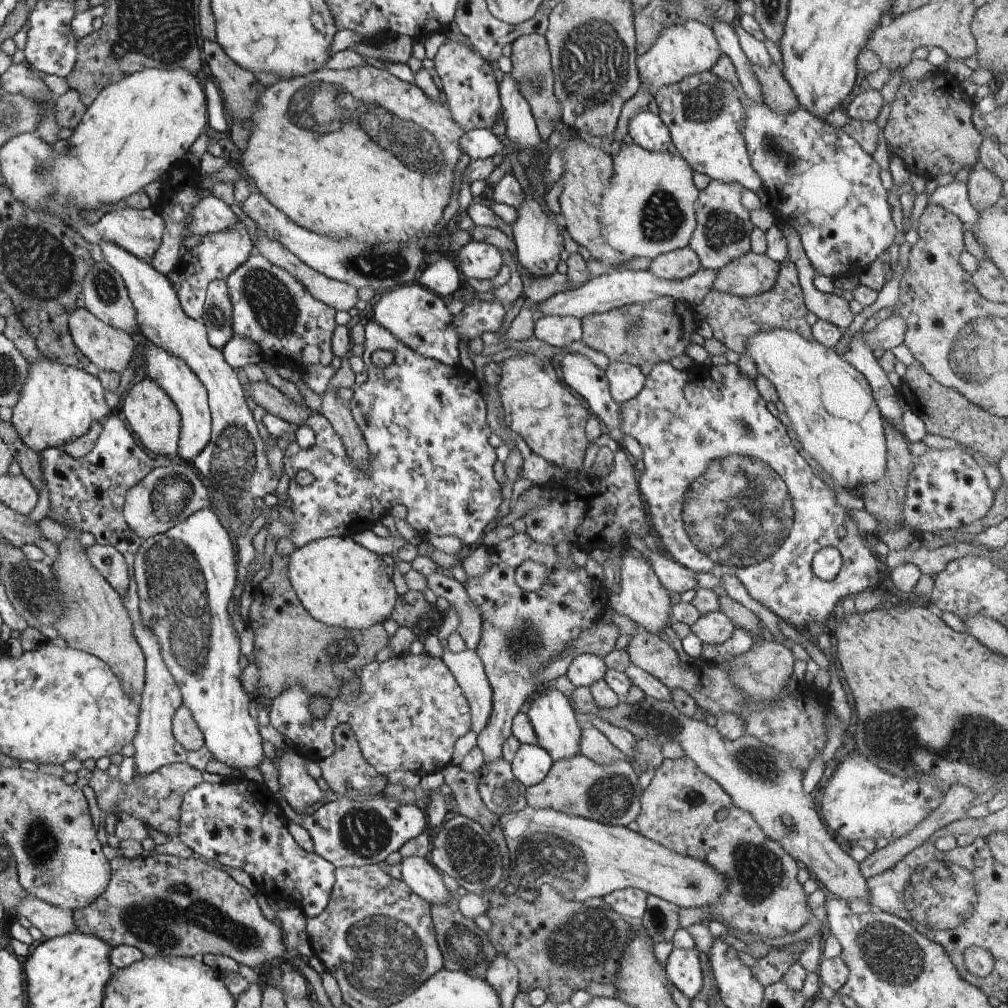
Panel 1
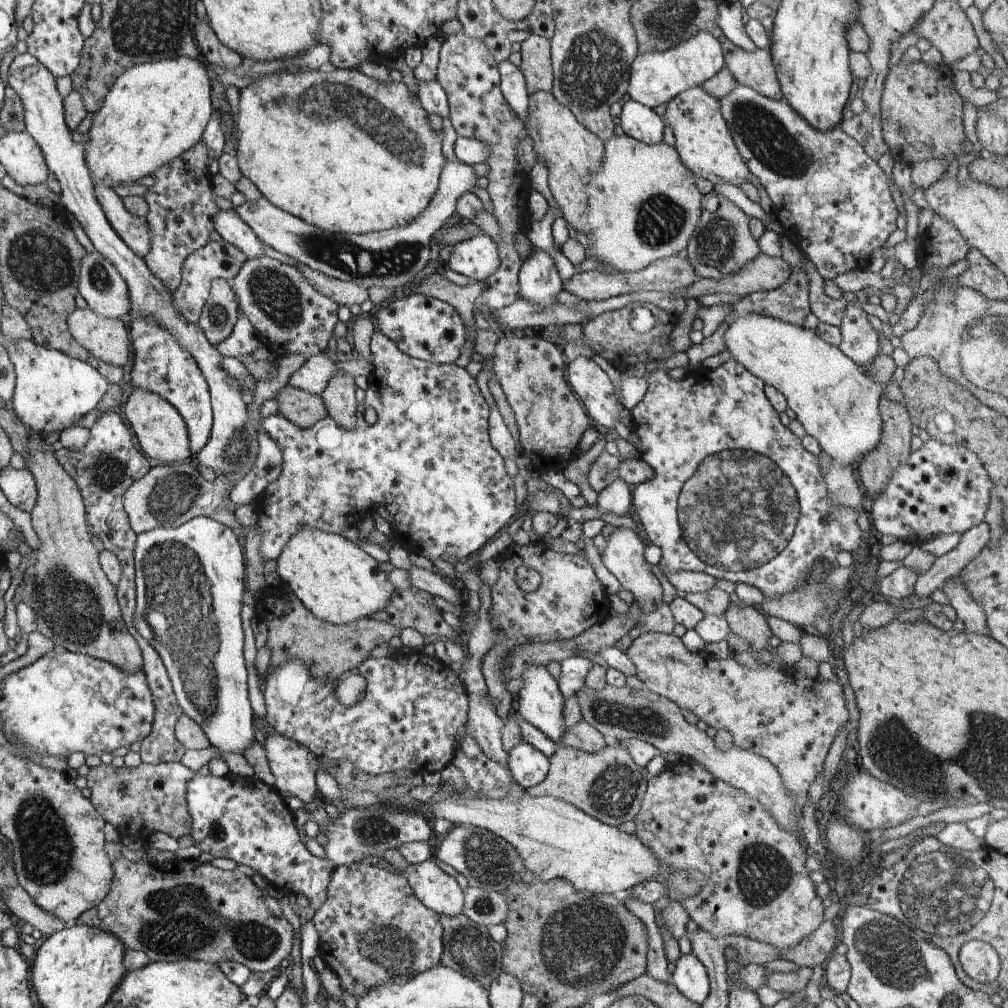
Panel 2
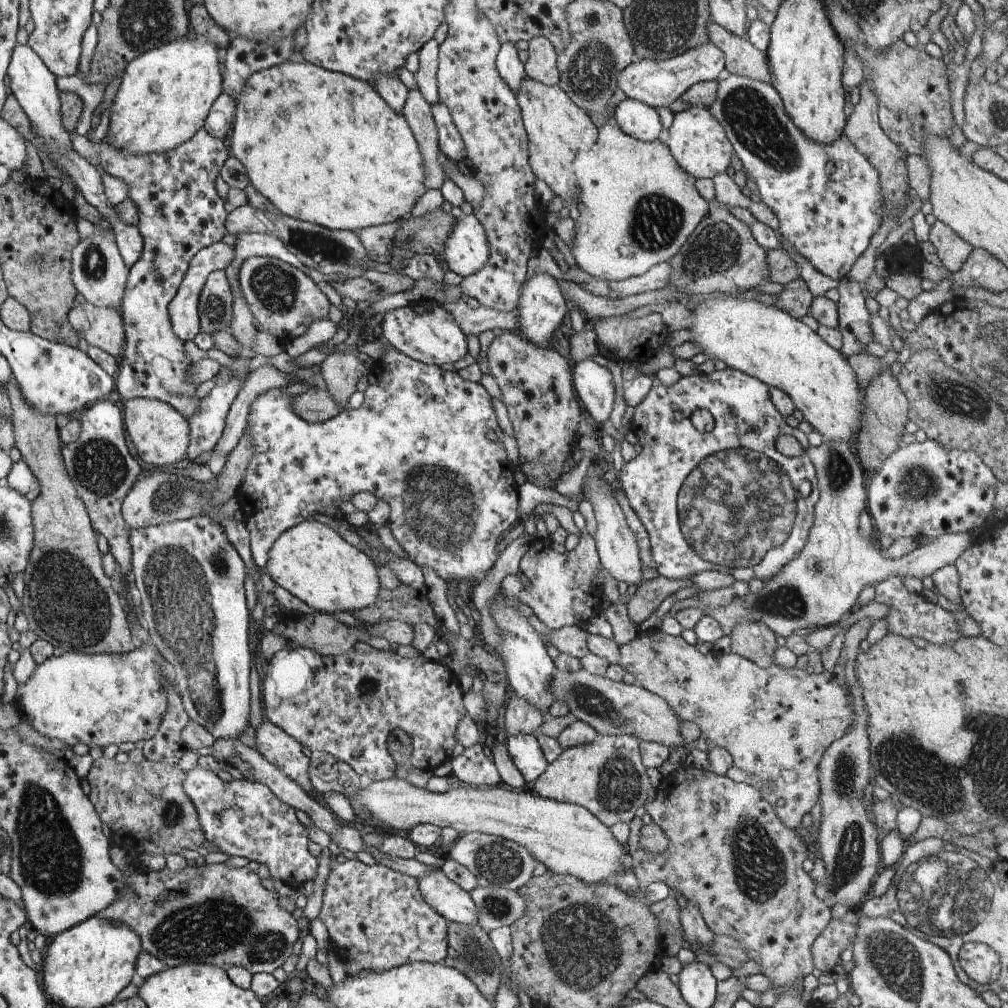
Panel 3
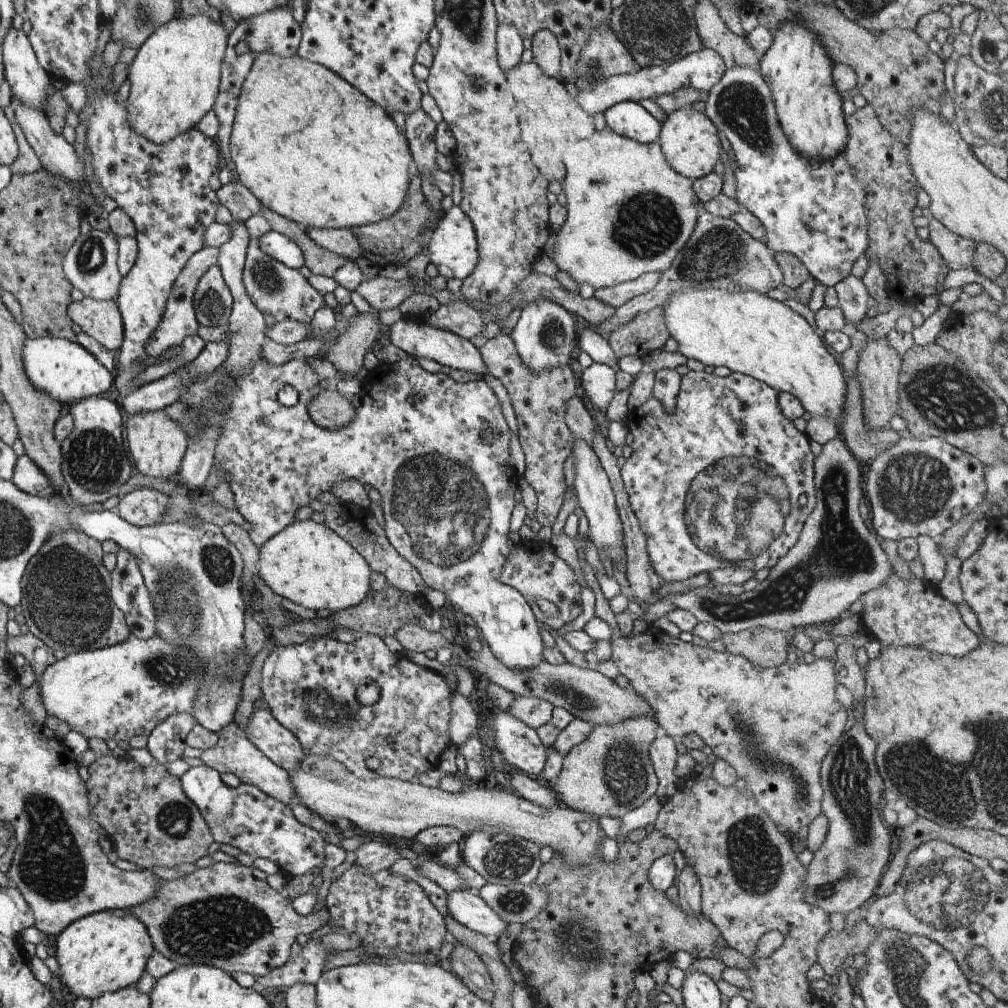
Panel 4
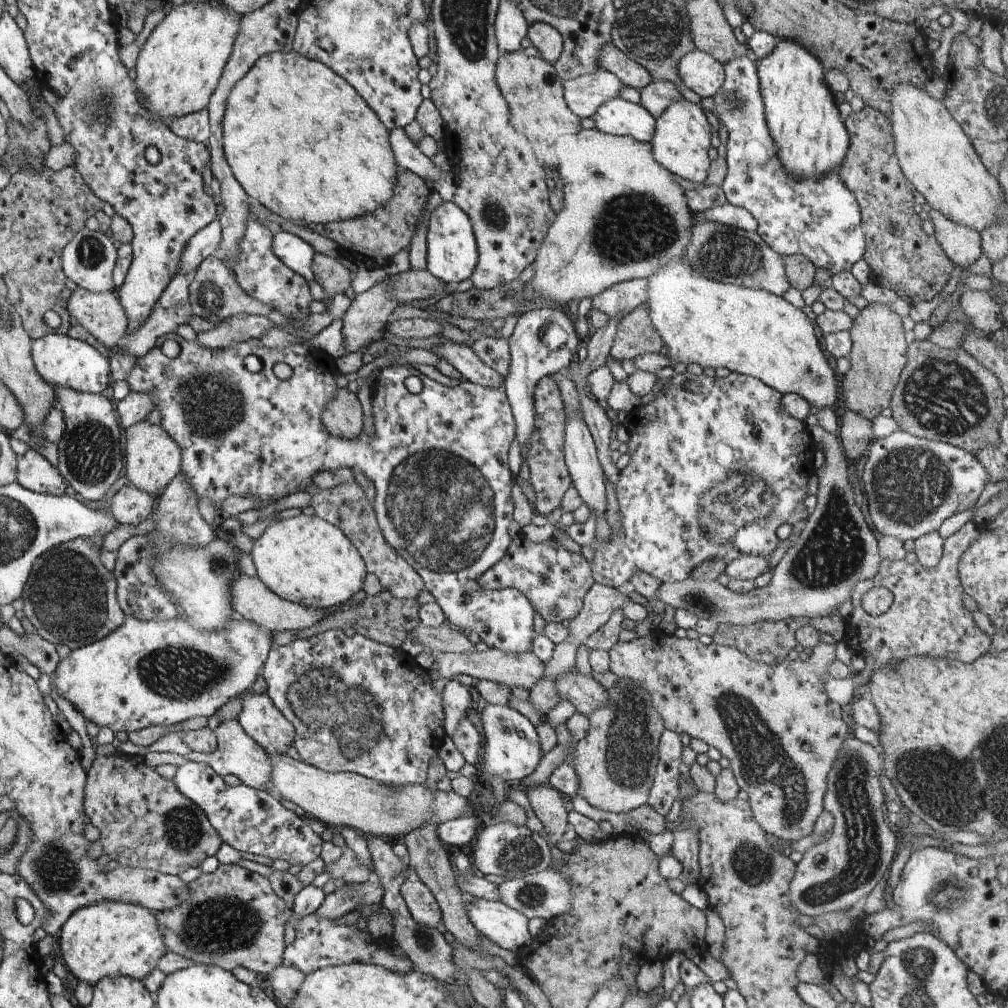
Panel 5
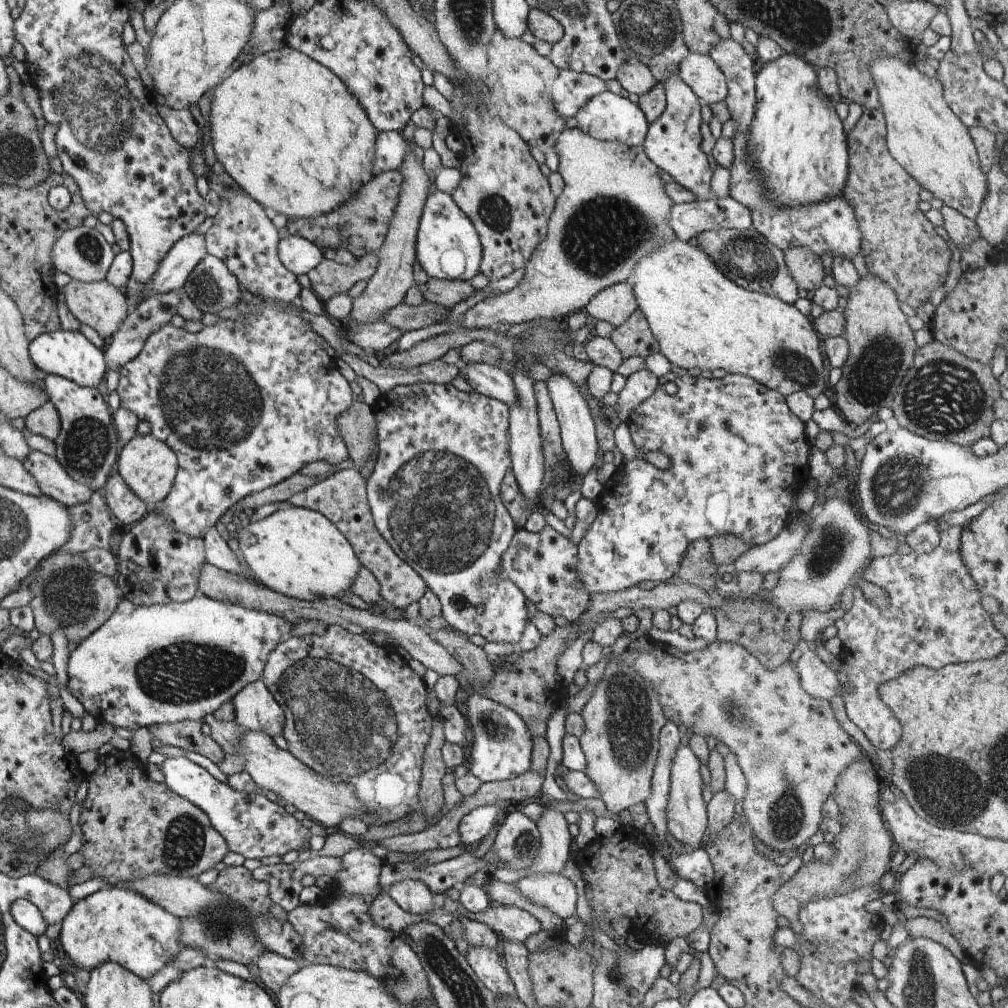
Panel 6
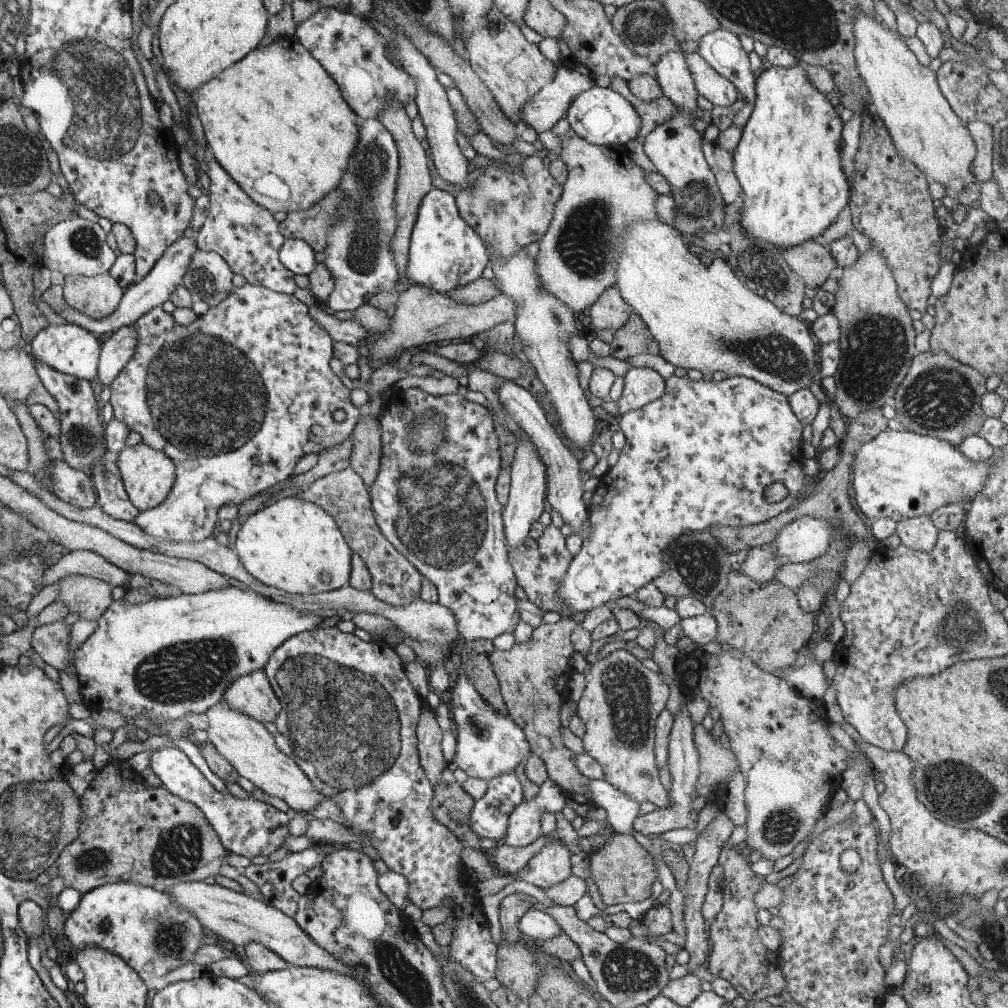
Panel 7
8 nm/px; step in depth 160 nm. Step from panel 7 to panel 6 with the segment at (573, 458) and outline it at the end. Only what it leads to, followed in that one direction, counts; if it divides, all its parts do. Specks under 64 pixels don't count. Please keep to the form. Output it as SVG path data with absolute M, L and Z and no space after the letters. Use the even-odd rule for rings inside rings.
M460 362L462 378L469 384L470 389L478 391L490 398L505 402L509 408L514 404L517 392L510 374L488 363Z

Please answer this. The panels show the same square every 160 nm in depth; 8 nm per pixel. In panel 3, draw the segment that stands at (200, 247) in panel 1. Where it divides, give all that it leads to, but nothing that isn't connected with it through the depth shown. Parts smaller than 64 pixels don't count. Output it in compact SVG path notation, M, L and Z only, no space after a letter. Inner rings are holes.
M218 241L202 249L197 253L196 257L193 257L192 262L190 262L189 270L181 282L180 289L178 289L176 296L173 298L172 304L169 305L169 315L172 319L173 329L176 331L177 337L181 338L184 342L194 340L196 334L201 332L198 305L208 275L214 271L224 271L232 260L234 260L234 254L234 246Z

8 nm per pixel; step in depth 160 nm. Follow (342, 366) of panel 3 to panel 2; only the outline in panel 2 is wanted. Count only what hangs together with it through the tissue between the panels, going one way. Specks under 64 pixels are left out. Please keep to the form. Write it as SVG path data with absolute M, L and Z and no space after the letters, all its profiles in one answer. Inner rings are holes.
M340 371L328 381L325 391L321 394L328 416L347 429L353 429L357 424L354 390L354 378Z

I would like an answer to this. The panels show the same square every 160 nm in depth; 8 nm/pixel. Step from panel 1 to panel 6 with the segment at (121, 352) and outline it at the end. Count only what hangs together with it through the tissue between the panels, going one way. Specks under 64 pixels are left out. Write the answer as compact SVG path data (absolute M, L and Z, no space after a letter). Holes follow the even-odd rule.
M72 279L62 289L64 290L64 298L69 311L80 323L88 324L88 326L94 328L103 339L113 336L124 324L126 308L128 308L126 298L124 298L124 294L118 288L114 288L114 285L107 280L83 283L82 281Z

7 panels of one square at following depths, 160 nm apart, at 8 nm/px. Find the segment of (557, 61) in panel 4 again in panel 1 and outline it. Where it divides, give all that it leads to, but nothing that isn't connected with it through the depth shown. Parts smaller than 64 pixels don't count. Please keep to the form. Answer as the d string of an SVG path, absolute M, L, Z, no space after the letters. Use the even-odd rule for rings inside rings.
M529 34L518 37L512 42L510 58L513 64L511 77L517 81L519 91L532 108L542 140L546 140L552 134L555 125L561 121L561 106L554 98L555 78L551 68L551 54L545 35Z

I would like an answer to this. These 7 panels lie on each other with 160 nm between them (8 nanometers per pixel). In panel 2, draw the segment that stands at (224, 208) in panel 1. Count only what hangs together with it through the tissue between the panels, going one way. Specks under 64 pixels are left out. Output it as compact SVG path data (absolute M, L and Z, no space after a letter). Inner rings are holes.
M220 209L216 218L216 230L221 238L230 244L237 246L242 252L247 254L248 259L253 259L264 254L262 244L264 244L257 234L239 217L233 209Z

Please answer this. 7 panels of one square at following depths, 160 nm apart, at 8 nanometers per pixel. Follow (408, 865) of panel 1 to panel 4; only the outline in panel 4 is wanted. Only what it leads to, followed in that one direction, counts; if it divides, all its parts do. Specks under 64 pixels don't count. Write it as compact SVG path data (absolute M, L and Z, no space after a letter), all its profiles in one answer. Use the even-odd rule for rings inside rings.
M453 890L447 893L450 916L471 931L497 939L508 926L473 890Z

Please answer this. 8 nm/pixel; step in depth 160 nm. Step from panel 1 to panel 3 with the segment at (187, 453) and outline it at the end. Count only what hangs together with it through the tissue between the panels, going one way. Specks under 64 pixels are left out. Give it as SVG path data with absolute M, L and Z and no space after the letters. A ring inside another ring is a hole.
M200 129L189 141L183 142L180 146L163 153L150 153L147 155L130 155L122 154L122 151L118 151L116 147L113 147L107 142L107 138L104 138L100 144L97 145L98 153L100 154L100 164L103 166L103 172L106 172L112 176L122 178L130 186L129 196L136 204L139 210L139 223L137 224L144 238L144 255L136 262L136 264L129 267L129 280L128 289L125 290L125 296L122 299L120 308L122 309L122 318L125 318L126 329L126 348L123 350L123 354L119 361L121 364L120 370L116 374L118 392L122 395L125 401L135 398L147 398L158 399L164 402L170 402L176 410L182 410L182 414L186 414L186 418L193 417L201 409L201 400L196 398L196 388L199 384L192 378L191 370L193 364L186 353L184 352L184 341L177 337L176 331L173 329L172 319L169 315L169 305L172 304L173 298L176 296L178 289L180 289L181 282L185 278L185 274L189 270L190 262L193 257L197 256L197 253L207 246L213 245L215 242L221 241L222 238L226 238L226 222L230 218L230 202L226 202L217 191L217 178L220 174L220 168L224 164L224 160L228 158L228 152L226 152L226 146L222 144L223 140L216 140L214 136L210 136L206 130Z

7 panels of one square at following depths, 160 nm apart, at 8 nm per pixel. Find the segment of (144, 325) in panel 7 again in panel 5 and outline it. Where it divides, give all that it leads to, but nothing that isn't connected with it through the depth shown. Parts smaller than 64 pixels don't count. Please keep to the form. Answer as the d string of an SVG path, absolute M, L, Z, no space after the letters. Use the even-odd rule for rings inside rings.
M170 333L166 336L163 336L162 338L160 338L160 340L158 340L157 345L155 347L152 347L149 351L148 354L146 354L146 356L140 357L138 358L138 361L136 362L136 366L134 366L134 368L132 369L130 376L127 378L127 382L130 385L130 389L131 391L134 392L139 392L139 393L148 393L151 394L154 398L155 398L155 408L160 410L160 412L162 413L162 421L161 421L161 427L166 430L166 432L168 432L168 434L170 434L170 436L181 446L182 450L184 450L184 463L181 466L181 472L185 474L185 477L190 481L190 484L193 486L193 489L197 492L197 499L200 501L202 498L204 497L208 497L210 498L210 500L212 500L213 502L216 503L216 508L219 511L220 510L220 506L221 506L221 502L224 500L228 500L228 498L230 498L230 496L234 496L234 495L238 495L239 497L246 497L246 496L250 496L250 498L252 498L252 501L254 502L254 498L258 498L260 500L262 500L263 505L267 505L267 504L271 504L272 502L276 502L279 498L284 497L286 495L292 494L294 492L298 492L298 491L304 491L305 488L312 483L312 478L314 478L315 474L318 474L319 472L324 472L324 471L333 471L336 469L343 469L343 468L349 468L350 470L352 468L354 468L354 470L360 470L360 472L364 473L367 478L370 478L371 483L374 484L374 488L375 488L375 502L373 504L373 508L374 508L374 512L377 518L377 523L379 524L379 529L382 531L382 536L384 536L384 540L386 540L386 542L392 547L394 548L394 550L400 555L402 556L402 558L404 558L404 560L406 560L406 562L422 577L422 580L424 580L424 584L425 584L425 589L430 591L437 599L437 603L442 607L443 613L445 614L445 618L446 621L448 621L450 624L452 624L454 627L456 628L460 628L460 630L468 633L469 631L476 631L478 633L478 636L480 636L481 640L483 640L484 642L486 642L486 644L489 647L501 650L503 653L506 654L522 654L522 653L529 653L531 651L531 646L532 646L532 641L533 638L535 637L535 631L534 631L534 613L535 610L533 609L533 606L531 605L531 602L529 601L529 598L523 593L520 592L520 590L515 589L514 587L506 587L503 589L485 589L482 588L480 586L479 583L479 578L489 569L492 568L497 562L500 562L500 560L502 560L502 558L504 558L504 555L506 554L506 551L508 550L508 547L510 546L511 543L511 539L512 536L510 536L510 532L509 532L509 526L510 523L512 522L513 519L513 502L512 502L512 495L511 495L511 484L514 482L514 476L512 475L512 473L510 473L510 467L508 467L508 459L507 459L507 452L508 450L510 450L510 443L512 442L512 440L514 440L515 438L515 420L511 411L511 407L509 406L509 400L507 399L507 394L505 393L505 388L504 387L496 387L496 388L488 388L485 386L482 386L481 384L474 384L473 382L467 381L466 379L463 379L462 381L460 381L459 384L456 384L456 386L445 386L444 384L437 382L436 380L429 378L428 376L422 374L422 372L420 372L418 369L412 367L412 365L398 365L397 363L393 364L390 367L384 367L381 370L381 376L378 379L377 383L374 386L375 392L372 395L371 398L371 405L372 405L372 417L373 417L373 425L375 430L375 434L370 438L365 434L361 434L358 435L355 439L341 439L340 437L334 437L333 435L331 435L329 433L329 431L326 430L326 427L324 426L324 422L322 422L322 412L324 412L324 408L326 408L326 406L328 406L329 402L333 400L334 396L336 396L336 382L334 382L334 372L332 372L332 366L330 366L330 364L326 364L326 362L330 362L330 358L328 358L328 356L326 356L326 354L324 354L324 352L316 352L316 348L312 348L312 347L307 347L306 345L300 345L300 344L295 344L292 345L290 347L287 348L268 348L268 347L252 347L251 345L247 344L246 342L244 343L236 343L233 345L230 345L229 347L226 347L225 349L222 350L213 350L211 351L210 349L206 349L205 347L202 347L200 343L198 343L196 340L195 341L189 341L186 340L184 338L181 338L180 335L178 335L177 333ZM165 339L174 339L176 340L180 347L181 347L181 352L178 356L176 356L175 358L169 358L168 356L164 355L162 353L162 349L161 349L161 343L162 341L164 341ZM248 354L254 354L254 356L257 356L259 358L259 360L261 361L261 370L258 371L257 373L253 373L250 372L246 369L246 367L244 367L244 358L246 358L246 356L248 356ZM278 362L284 362L284 364L288 364L288 366L290 366L290 368L292 368L292 375L290 376L290 378L286 379L286 380L281 380L278 379L278 377L276 377L276 375L274 375L274 372L272 371L272 367L274 366L274 364L278 363ZM204 374L206 374L206 376L216 376L216 378L222 378L222 380L224 380L224 382L228 382L228 384L234 384L234 386L236 386L236 390L238 390L238 392L240 392L240 394L242 394L242 402L244 402L244 404L242 404L242 412L240 412L240 406L236 406L236 404L238 404L238 400L236 400L236 396L238 396L238 394L236 394L236 392L234 392L234 390L232 390L232 388L226 388L226 390L224 390L224 388L220 388L220 386L214 386L214 388L208 388L208 392L210 392L210 398L212 398L212 400L214 400L214 402L216 402L216 410L218 410L218 412L216 412L216 414L218 414L218 416L216 416L216 420L214 420L214 424L216 424L216 426L220 426L220 428L230 428L230 424L232 424L232 422L236 422L236 424L234 424L234 426L232 426L232 428L230 428L230 440L250 440L250 482L248 482L248 470L246 470L246 454L244 454L244 458L242 458L242 448L244 448L244 446L246 446L246 442L236 442L236 444L234 444L234 442L230 442L230 440L228 440L228 442L224 442L224 446L222 446L222 444L220 444L220 448L218 448L218 446L214 446L214 444L212 444L212 442L208 442L208 440L206 440L206 438L204 438L204 440L202 440L202 438L200 438L200 436L198 436L198 432L196 432L196 430L192 430L192 426L190 426L190 424L188 424L188 422L186 422L186 412L184 412L184 400L182 400L182 398L176 398L176 396L178 396L178 392L180 392L180 388L182 388L182 384L184 384L184 382L188 382L188 380L190 380L190 378L192 378L192 376L194 376L194 378L198 378L198 376L204 376ZM410 375L416 375L418 376L421 381L423 382L423 388L422 391L419 394L412 394L410 393L407 389L406 386L404 385L404 379L408 378L408 376ZM232 446L234 446L234 474L232 474L232 466L230 466L230 464L232 464L232 456L230 456L230 452L232 452Z

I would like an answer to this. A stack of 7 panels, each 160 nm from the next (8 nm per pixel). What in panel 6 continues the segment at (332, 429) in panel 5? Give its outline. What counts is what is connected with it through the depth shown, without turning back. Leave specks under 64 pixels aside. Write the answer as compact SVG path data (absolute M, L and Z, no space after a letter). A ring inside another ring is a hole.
M353 402L352 406L349 406L337 420L338 430L346 446L349 446L350 459L355 462L356 468L363 466L368 460L368 456L372 454L372 448L374 448L374 430L376 430L376 420L374 420L374 414L370 410L370 405L364 402Z

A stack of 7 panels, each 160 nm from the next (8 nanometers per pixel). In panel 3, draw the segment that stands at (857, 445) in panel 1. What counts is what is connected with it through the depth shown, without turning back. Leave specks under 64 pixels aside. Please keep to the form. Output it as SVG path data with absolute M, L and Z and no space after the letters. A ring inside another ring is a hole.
M737 296L706 299L693 310L693 316L694 326L690 328L693 338L690 341L699 346L700 352L704 352L714 360L723 360L728 367L759 378L768 386L786 392L795 408L802 412L804 420L822 436L823 441L844 441L854 445L862 430L862 418L867 408L865 389L859 385L853 368L841 351L832 348L812 328L776 305L765 306L752 298L744 299Z

